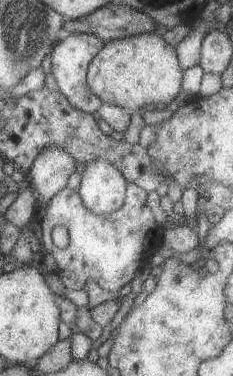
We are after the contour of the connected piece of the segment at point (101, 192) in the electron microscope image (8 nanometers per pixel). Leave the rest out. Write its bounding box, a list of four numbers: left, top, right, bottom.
[79,156,126,215]

